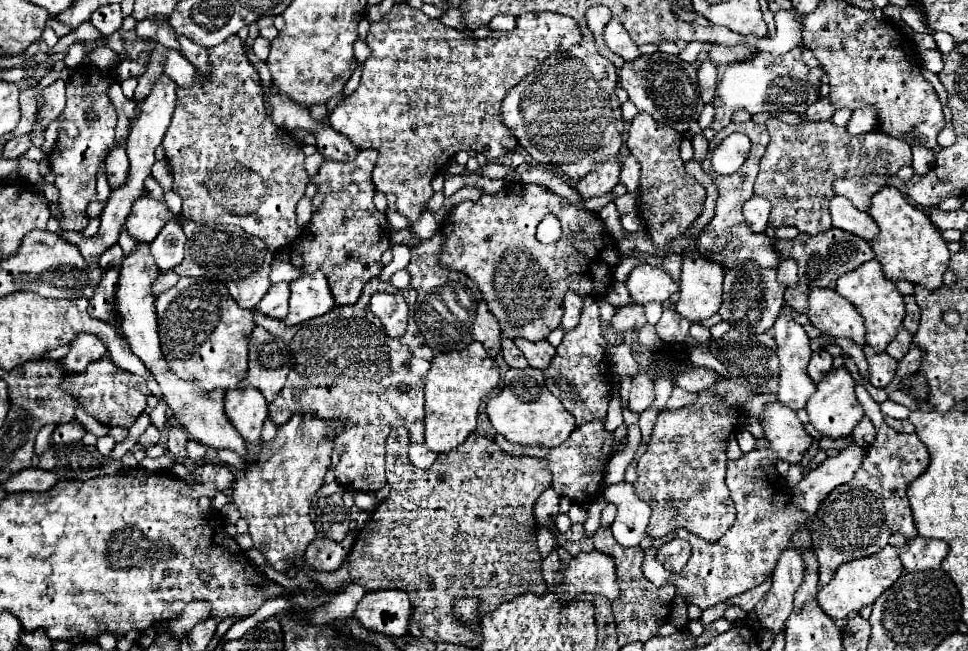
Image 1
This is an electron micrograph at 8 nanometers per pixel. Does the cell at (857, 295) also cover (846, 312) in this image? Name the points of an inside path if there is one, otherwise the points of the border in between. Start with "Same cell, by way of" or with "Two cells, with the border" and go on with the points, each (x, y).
Two cells, with the border (835, 289), (836, 293), (852, 303), (864, 318), (865, 344)

